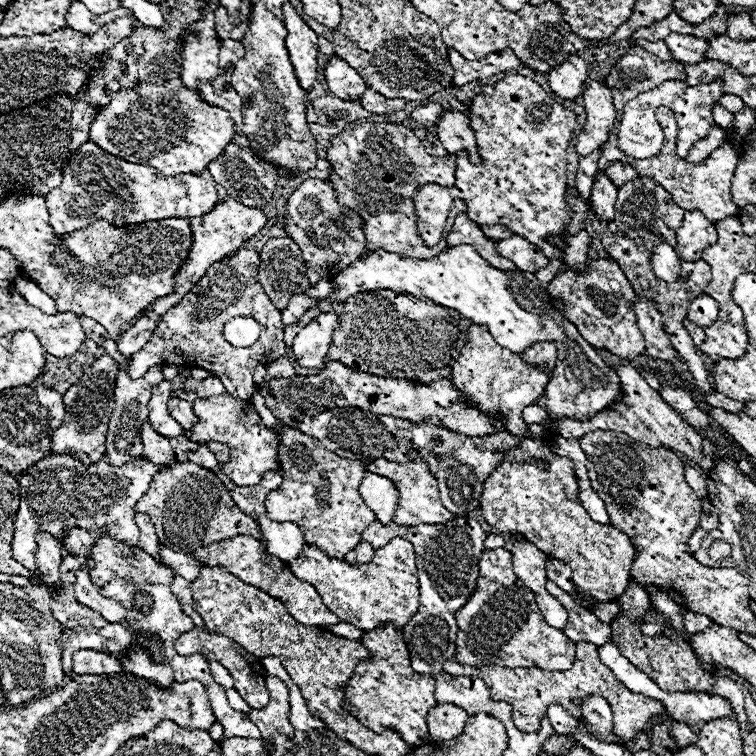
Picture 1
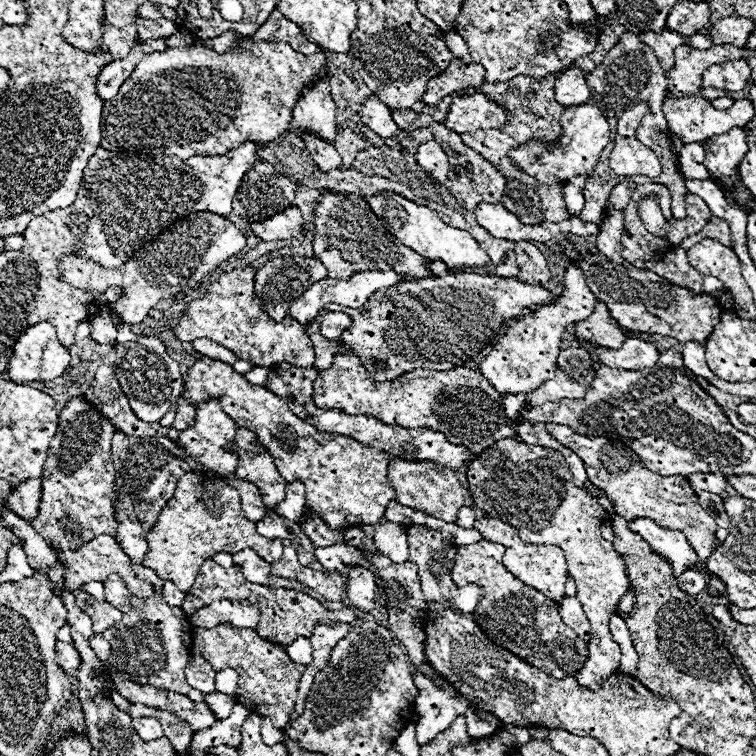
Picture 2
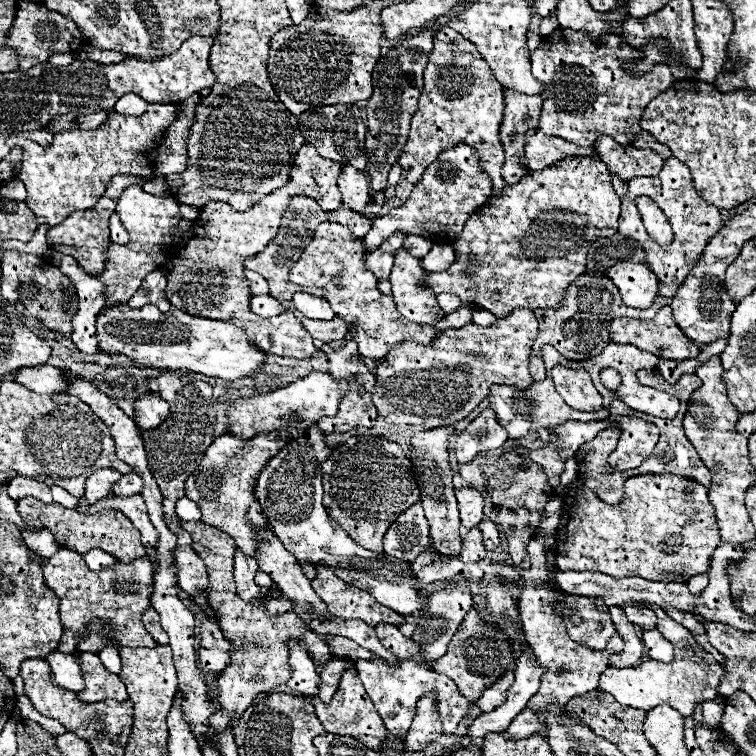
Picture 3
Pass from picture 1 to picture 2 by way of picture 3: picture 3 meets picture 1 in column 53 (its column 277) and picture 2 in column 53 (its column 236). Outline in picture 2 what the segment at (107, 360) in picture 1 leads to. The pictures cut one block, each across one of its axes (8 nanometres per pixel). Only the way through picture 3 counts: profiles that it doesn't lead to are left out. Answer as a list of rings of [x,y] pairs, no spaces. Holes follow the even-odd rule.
[[[84,396],[72,398],[60,412],[60,424],[58,432],[54,436],[54,442],[50,442],[48,448],[48,460],[44,464],[42,472],[42,512],[38,518],[34,518],[30,524],[32,528],[58,550],[70,550],[80,548],[82,544],[88,544],[96,536],[108,532],[116,536],[118,532],[118,520],[116,520],[116,508],[114,508],[114,480],[116,470],[110,460],[110,444],[114,436],[114,426],[110,420],[106,420],[90,402],[84,400]]]

